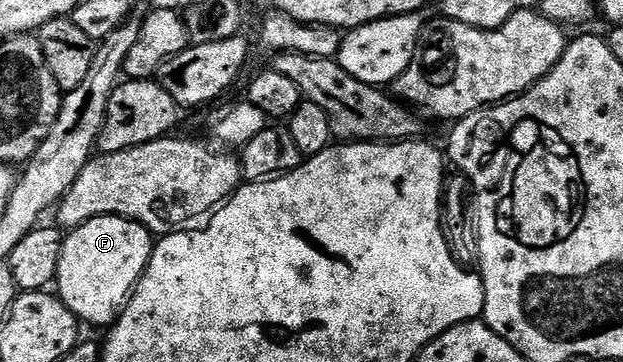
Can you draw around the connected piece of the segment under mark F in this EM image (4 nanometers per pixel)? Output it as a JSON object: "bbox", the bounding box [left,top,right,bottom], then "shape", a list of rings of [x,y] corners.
{"bbox":[55,215,154,328],"shape":[[[118,215],[95,217],[64,236],[55,291],[82,324],[108,328],[120,315],[153,252],[154,236],[134,219]]]}

